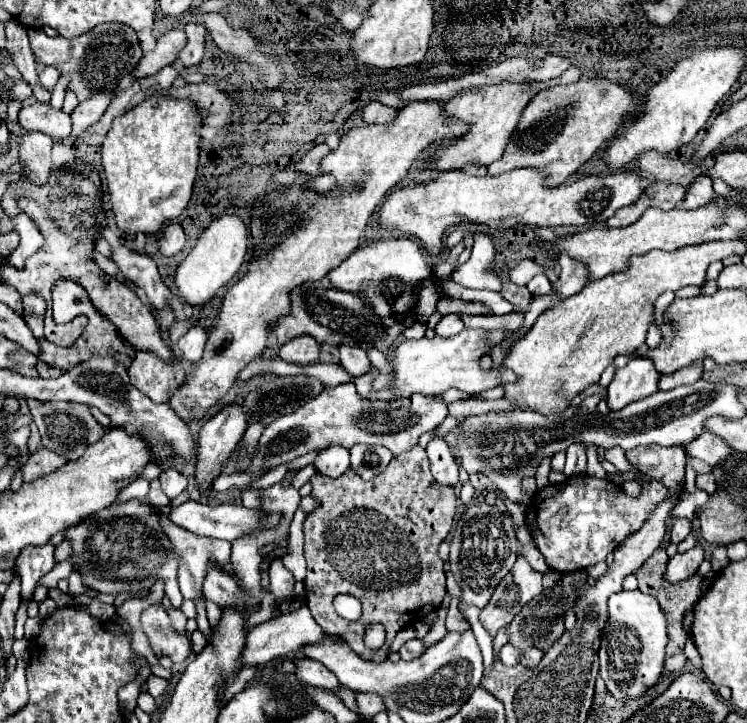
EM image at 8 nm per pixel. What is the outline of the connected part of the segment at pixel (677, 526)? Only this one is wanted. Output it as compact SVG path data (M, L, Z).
M676 519L670 531L670 541L672 543L680 543L686 539L686 535L692 531L692 523L688 519Z

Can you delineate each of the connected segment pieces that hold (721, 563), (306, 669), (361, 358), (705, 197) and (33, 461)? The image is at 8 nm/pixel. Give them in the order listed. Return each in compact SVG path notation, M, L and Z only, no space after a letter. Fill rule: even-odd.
M720 545L720 547L716 547L716 549L714 549L710 563L712 563L714 573L720 573L720 571L730 563L730 559L728 559L728 555L726 555L726 547L724 547L724 545Z
M298 657L292 661L296 671L296 679L306 683L306 685L312 685L312 687L326 687L326 689L334 689L338 687L338 679L332 671L328 671L322 663L314 661L314 659L306 659L306 657Z
M342 345L340 347L340 363L352 377L364 375L370 369L370 359L368 359L366 351L356 345Z
M700 175L698 179L694 179L694 183L690 183L686 187L686 197L682 201L684 209L694 209L694 207L702 207L702 203L708 203L710 199L714 199L714 191L712 191L712 181L708 175Z
M40 447L34 455L30 455L26 465L22 467L24 481L32 481L40 475L48 475L48 473L56 471L58 467L62 467L64 463L66 463L64 455L58 455L54 451L46 451L46 447Z

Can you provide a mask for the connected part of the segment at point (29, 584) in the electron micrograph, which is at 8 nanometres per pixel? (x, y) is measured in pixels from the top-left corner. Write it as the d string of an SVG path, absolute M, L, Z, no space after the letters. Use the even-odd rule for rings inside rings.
M56 545L24 547L22 555L16 559L16 569L22 577L22 603L28 603L32 599L38 581L56 565L54 549Z

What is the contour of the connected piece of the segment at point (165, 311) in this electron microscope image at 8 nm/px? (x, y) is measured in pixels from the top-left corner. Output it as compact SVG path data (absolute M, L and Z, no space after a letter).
M170 307L156 309L156 317L158 317L158 321L160 321L160 329L168 329L168 327L176 321L176 317L174 317L174 313L172 313Z

